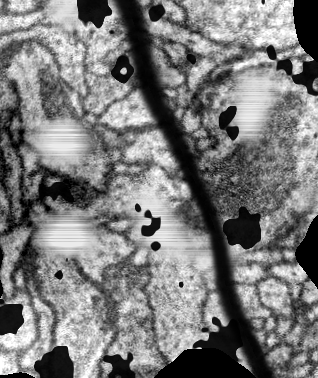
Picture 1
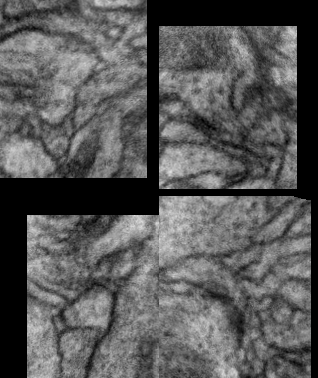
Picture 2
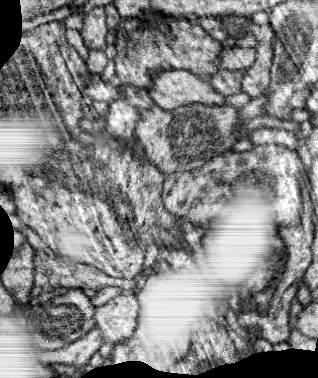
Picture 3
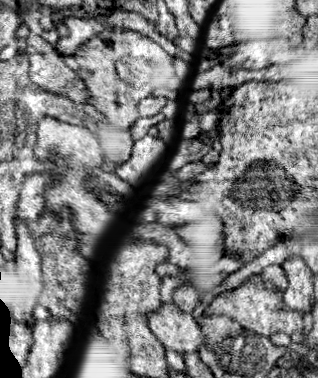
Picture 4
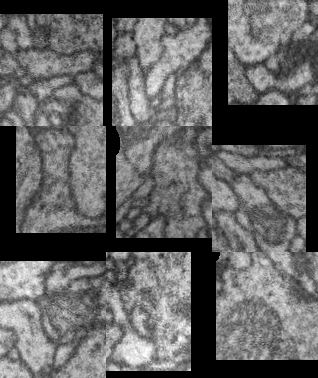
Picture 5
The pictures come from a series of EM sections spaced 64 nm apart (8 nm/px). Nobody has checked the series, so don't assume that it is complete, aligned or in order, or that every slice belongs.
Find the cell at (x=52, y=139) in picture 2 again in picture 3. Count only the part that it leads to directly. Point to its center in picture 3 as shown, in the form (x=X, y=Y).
(x=227, y=83)

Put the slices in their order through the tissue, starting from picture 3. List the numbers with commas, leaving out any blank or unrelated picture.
3, 1, 2, 4, 5

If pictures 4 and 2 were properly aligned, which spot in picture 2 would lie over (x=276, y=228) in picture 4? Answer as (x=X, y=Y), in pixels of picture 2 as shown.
(x=181, y=85)

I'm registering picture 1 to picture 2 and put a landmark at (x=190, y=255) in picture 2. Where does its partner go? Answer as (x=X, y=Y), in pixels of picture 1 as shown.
(x=251, y=36)

